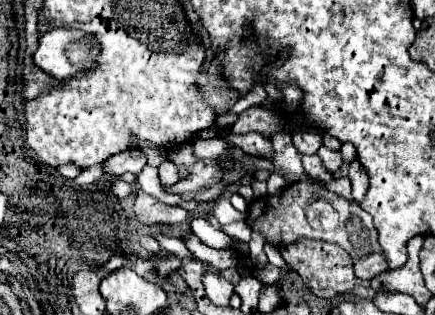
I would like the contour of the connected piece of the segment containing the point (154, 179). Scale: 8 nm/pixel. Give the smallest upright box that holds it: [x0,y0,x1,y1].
[137,164,204,209]

